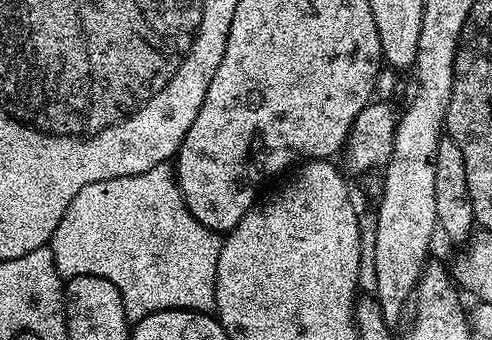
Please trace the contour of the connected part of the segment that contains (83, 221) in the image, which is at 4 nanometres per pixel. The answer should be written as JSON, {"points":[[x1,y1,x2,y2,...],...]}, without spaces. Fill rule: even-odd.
{"points":[[168,163,155,166,143,174,131,174,123,178,107,178,103,182,91,182,71,198,71,206,67,206,67,214,59,218,59,226,55,226,55,234,47,247,53,251,53,265,59,270,62,278,70,278,77,275,97,275,105,278,119,290,122,295,122,304,125,307,126,318,130,322,136,322,147,318,147,314,155,314,159,310,191,310,192,312,212,313,216,309,215,302,215,274,219,266,219,254,221,253,222,237,213,232,189,213,189,207,185,204,183,194,177,185,177,177,174,169]]}

